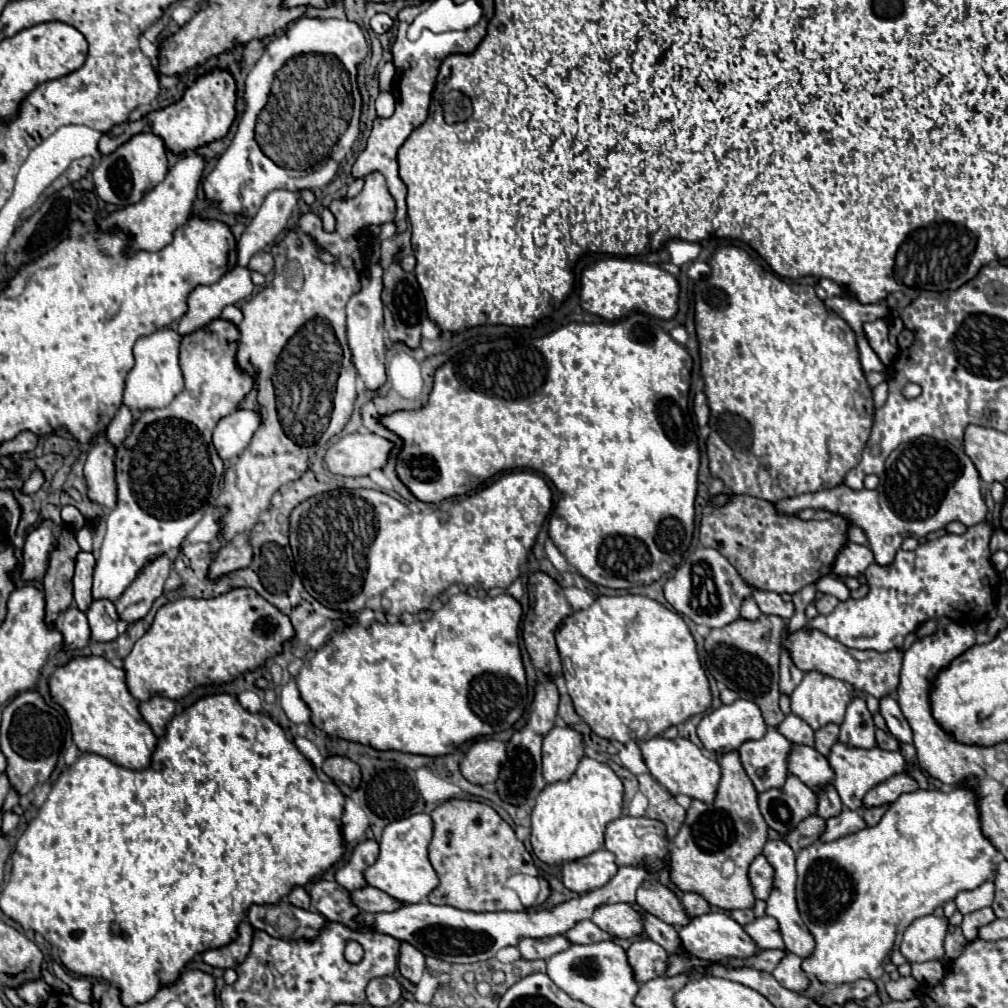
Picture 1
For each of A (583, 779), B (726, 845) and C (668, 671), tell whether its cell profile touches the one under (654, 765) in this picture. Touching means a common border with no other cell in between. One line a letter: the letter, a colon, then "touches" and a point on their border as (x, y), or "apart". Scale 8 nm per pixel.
A: apart
B: touches (717, 786)
C: touches (649, 738)

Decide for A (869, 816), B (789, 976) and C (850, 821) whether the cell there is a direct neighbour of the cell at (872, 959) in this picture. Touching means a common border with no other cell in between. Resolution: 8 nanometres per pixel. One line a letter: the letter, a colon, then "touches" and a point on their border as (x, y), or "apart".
A: touches (879, 819)
B: touches (801, 968)
C: touches (842, 836)

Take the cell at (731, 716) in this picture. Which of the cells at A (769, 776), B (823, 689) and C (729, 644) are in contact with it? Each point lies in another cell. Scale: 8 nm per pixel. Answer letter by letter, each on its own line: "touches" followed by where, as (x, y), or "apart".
A: touches (754, 739)
B: apart
C: touches (757, 706)

